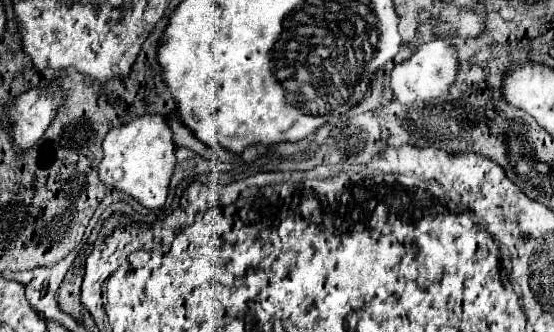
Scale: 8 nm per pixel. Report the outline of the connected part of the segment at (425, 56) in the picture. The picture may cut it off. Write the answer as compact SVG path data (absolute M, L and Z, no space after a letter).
M437 39L421 45L407 61L395 65L395 69L391 71L389 87L395 101L399 101L401 105L411 105L415 101L431 101L449 93L449 89L457 79L459 67L461 67L461 61L459 61L457 47Z

